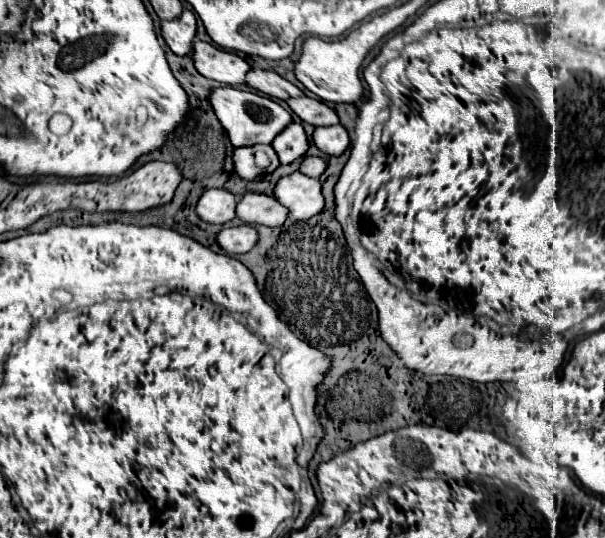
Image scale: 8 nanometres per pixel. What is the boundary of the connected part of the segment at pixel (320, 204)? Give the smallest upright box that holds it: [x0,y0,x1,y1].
[273,172,325,222]

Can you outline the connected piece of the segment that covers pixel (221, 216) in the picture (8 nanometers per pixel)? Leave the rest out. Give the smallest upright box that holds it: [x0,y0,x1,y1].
[197,188,239,224]

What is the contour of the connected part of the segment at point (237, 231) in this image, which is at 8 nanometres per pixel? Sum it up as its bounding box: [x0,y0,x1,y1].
[217,226,259,254]

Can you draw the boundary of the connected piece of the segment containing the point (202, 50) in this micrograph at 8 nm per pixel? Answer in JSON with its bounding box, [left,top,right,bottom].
[193,42,251,86]

